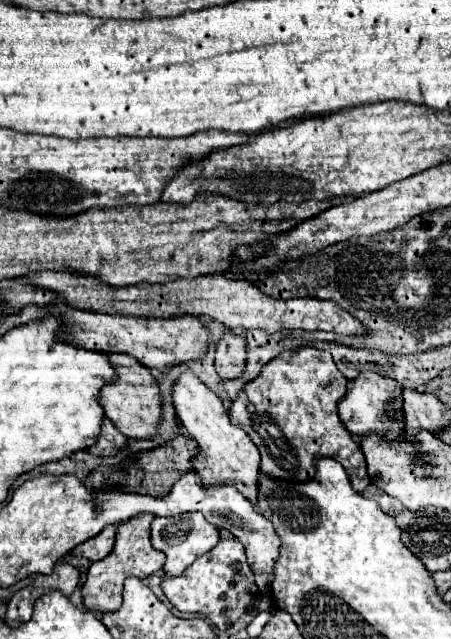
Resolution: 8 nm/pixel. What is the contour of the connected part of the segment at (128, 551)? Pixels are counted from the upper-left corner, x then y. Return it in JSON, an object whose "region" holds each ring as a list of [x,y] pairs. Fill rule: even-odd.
{"region":[[[138,514],[124,524],[118,524],[114,550],[104,560],[98,560],[88,568],[88,580],[82,586],[84,608],[88,612],[102,612],[102,614],[116,612],[122,604],[122,586],[124,586],[126,578],[130,578],[130,576],[148,578],[162,570],[164,556],[162,556],[162,552],[154,550],[150,544],[150,522],[152,520],[154,520],[152,514]]]}

